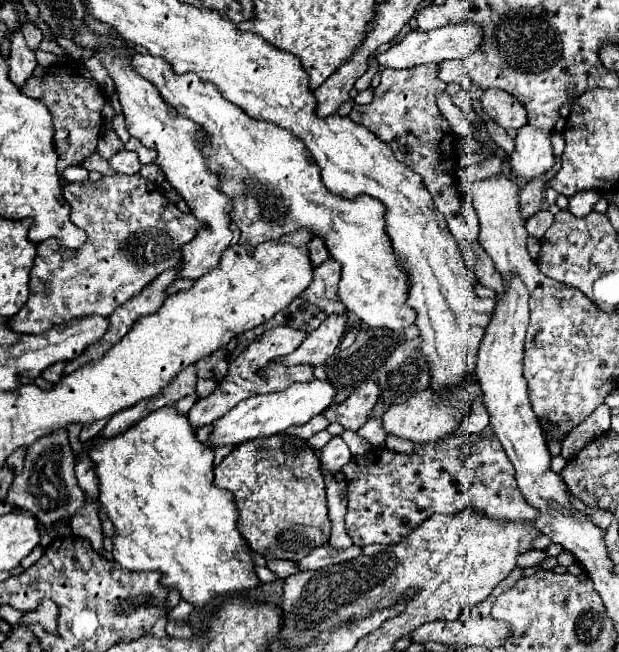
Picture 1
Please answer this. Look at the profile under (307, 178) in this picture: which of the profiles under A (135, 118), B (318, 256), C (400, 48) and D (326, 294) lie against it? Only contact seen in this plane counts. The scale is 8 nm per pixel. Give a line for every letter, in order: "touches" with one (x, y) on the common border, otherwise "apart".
A: touches (191, 121)
B: touches (323, 243)
C: apart
D: touches (339, 282)

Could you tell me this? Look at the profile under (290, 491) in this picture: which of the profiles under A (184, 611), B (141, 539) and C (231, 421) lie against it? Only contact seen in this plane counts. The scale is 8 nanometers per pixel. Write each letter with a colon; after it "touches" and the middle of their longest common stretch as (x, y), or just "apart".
A: apart
B: touches (236, 508)
C: touches (259, 438)

